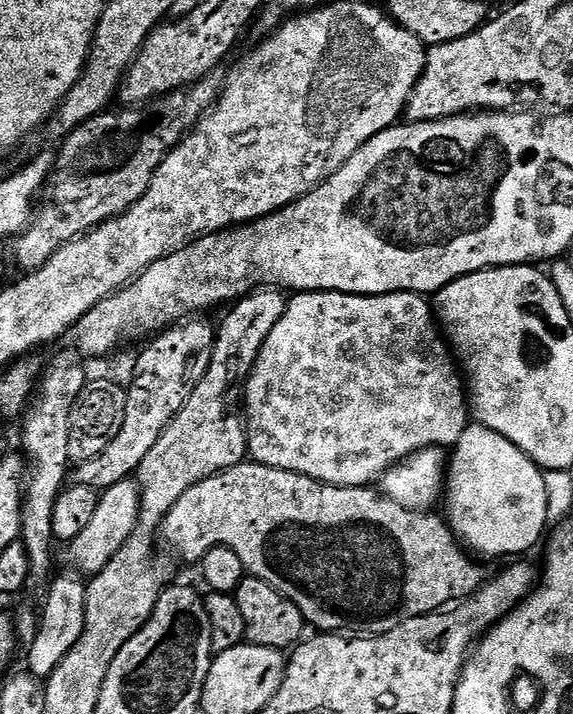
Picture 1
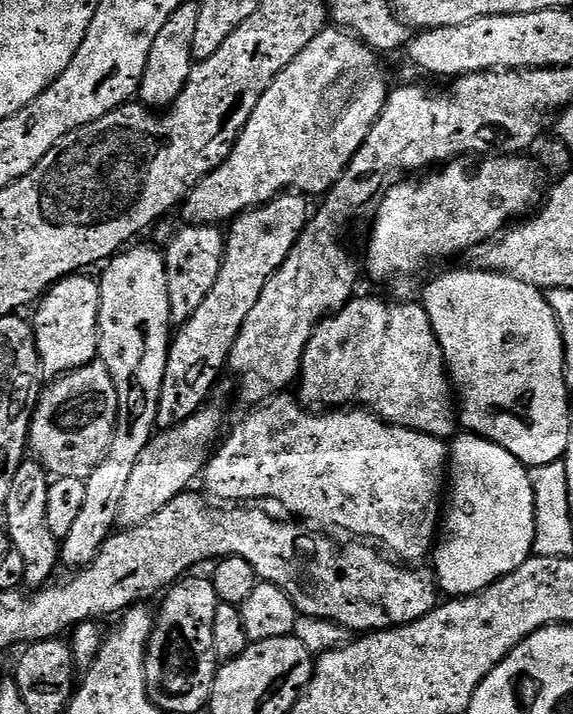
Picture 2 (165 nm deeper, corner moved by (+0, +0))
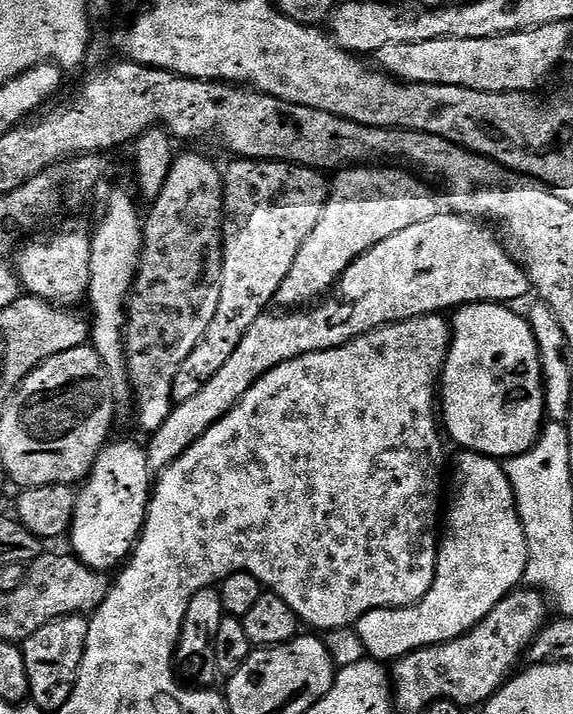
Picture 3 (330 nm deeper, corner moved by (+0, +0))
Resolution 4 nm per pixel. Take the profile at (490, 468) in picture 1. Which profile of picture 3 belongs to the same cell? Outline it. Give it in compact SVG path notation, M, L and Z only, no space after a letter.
M461 451L459 455L456 465L450 468L452 497L446 500L448 529L445 532L443 529L438 540L436 573L426 598L411 608L370 610L370 614L362 614L362 618L354 625L354 633L360 639L361 646L373 660L395 662L411 652L450 642L478 626L478 622L482 622L482 618L486 618L486 614L490 614L490 610L494 610L502 598L521 587L524 571L528 569L528 543L520 521L520 511L516 509L514 490L504 473L504 464L499 459L477 452Z

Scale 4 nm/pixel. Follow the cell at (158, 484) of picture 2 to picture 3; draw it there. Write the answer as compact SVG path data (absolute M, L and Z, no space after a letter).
M455 210L447 211L437 211L434 218L426 218L426 222L417 222L415 226L409 226L398 234L390 234L390 238L378 242L378 246L366 250L366 254L359 256L341 274L340 281L327 298L299 310L277 311L277 316L259 316L254 326L246 330L242 342L238 342L238 350L230 354L230 359L224 363L222 370L218 370L218 374L214 374L214 378L210 378L210 382L206 382L206 386L202 386L202 390L194 394L194 398L186 398L186 402L176 404L170 418L166 418L158 431L151 433L149 440L152 441L146 444L149 468L163 470L182 458L182 454L186 454L186 450L190 450L190 446L194 446L194 442L198 442L198 438L202 438L202 434L210 430L210 426L214 426L223 416L230 414L234 406L238 406L238 402L246 394L246 390L254 386L254 382L258 382L282 362L293 360L302 354L337 348L387 324L397 324L419 316L444 314L449 310L463 308L466 304L511 305L516 302L512 300L520 300L530 292L524 265L508 253L501 237L484 225L487 223Z

